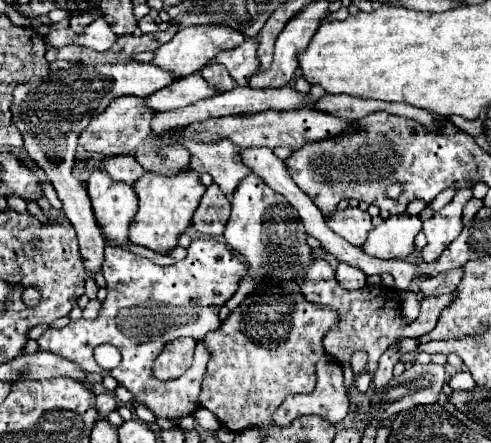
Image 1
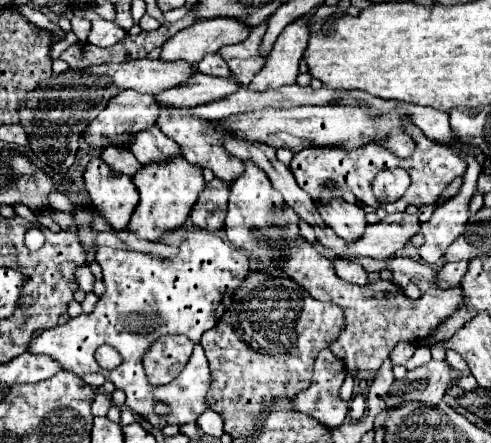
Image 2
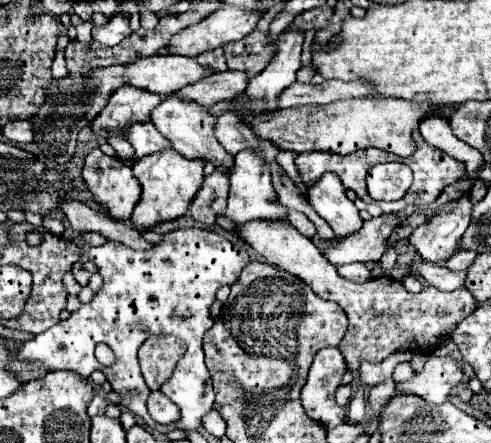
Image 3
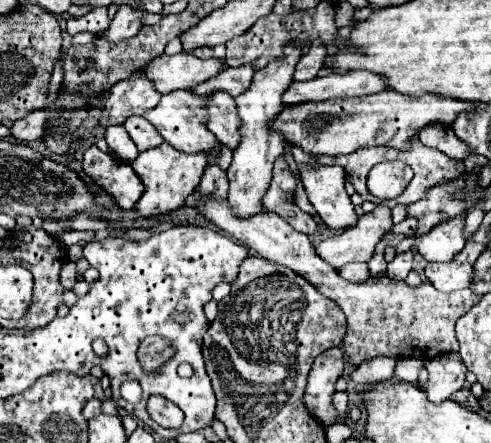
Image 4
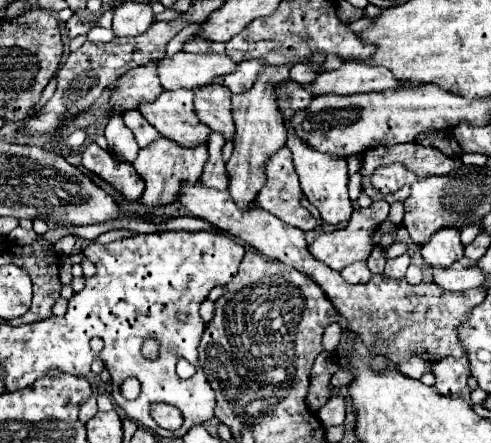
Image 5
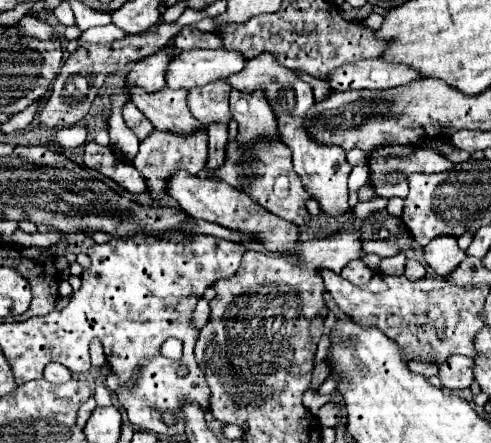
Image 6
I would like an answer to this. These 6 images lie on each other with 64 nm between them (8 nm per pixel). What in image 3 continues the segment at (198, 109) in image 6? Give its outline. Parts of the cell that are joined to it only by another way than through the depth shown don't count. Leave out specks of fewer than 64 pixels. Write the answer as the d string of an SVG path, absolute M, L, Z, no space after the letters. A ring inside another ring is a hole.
M226 112L216 122L216 138L230 152L242 152L244 148L256 148L260 140L252 134L252 130L240 120L236 112Z

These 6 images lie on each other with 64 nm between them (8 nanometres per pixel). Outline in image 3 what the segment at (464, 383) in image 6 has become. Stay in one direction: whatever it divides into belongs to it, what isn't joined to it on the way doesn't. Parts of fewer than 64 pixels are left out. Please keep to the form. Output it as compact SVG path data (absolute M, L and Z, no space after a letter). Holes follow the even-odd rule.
M430 356L420 372L416 372L410 380L396 384L394 394L414 394L430 404L442 404L446 402L450 390L462 384L462 380L464 372L450 356Z

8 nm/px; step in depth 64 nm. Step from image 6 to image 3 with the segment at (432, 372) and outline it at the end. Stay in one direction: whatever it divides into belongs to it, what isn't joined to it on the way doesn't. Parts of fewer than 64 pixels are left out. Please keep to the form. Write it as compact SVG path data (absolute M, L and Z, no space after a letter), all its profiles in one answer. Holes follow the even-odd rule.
M410 362L398 364L398 366L394 368L394 382L402 382L402 380L408 380L408 378L412 378L412 374L414 374L414 370L412 370Z

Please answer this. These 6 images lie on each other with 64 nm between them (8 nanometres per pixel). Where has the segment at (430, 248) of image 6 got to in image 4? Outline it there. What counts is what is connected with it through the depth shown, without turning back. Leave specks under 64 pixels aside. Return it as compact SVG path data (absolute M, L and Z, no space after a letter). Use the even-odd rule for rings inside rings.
M460 216L460 220L444 220L444 224L436 224L432 232L418 238L416 250L428 262L450 262L466 244L462 234L464 226L464 216Z

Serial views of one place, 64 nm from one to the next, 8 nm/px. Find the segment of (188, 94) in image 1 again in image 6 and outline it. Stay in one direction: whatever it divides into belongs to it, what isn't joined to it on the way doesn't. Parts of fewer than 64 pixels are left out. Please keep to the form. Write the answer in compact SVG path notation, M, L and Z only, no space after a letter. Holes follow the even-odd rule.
M260 54L254 60L248 60L248 64L226 78L226 82L240 92L254 92L256 86L264 88L264 94L276 112L278 118L278 130L282 142L292 150L294 156L294 170L302 178L304 188L310 192L310 196L320 204L320 210L330 216L342 216L350 210L348 206L348 188L346 180L350 174L350 164L346 160L346 152L342 148L330 148L330 146L318 146L308 132L304 130L304 114L314 104L312 88L296 76L294 70L284 68L276 62L272 54Z

